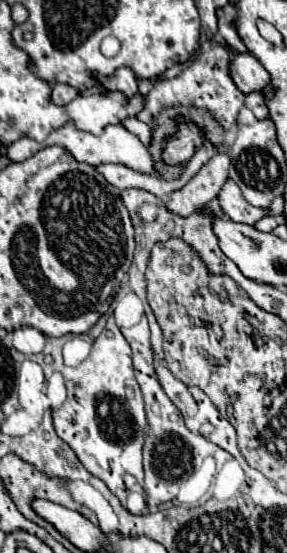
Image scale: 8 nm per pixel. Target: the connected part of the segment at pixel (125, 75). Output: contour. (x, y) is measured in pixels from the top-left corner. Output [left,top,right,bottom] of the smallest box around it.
[96,67,140,97]

